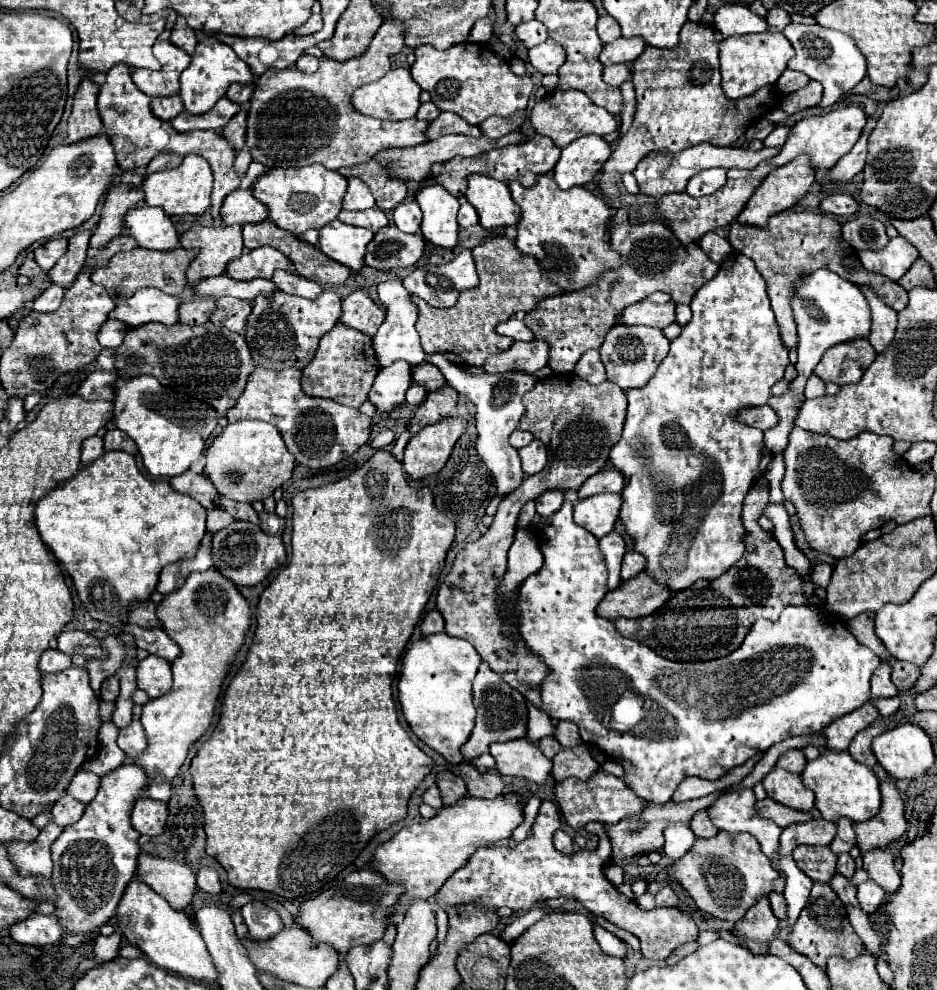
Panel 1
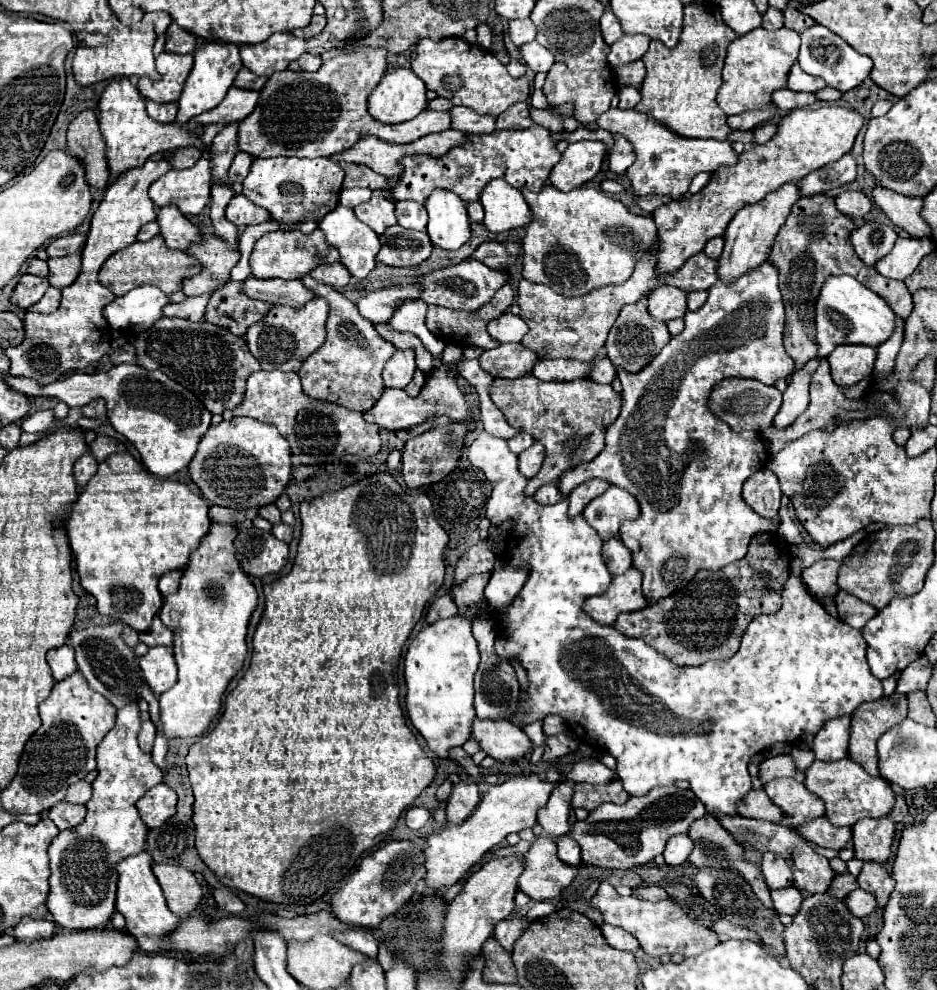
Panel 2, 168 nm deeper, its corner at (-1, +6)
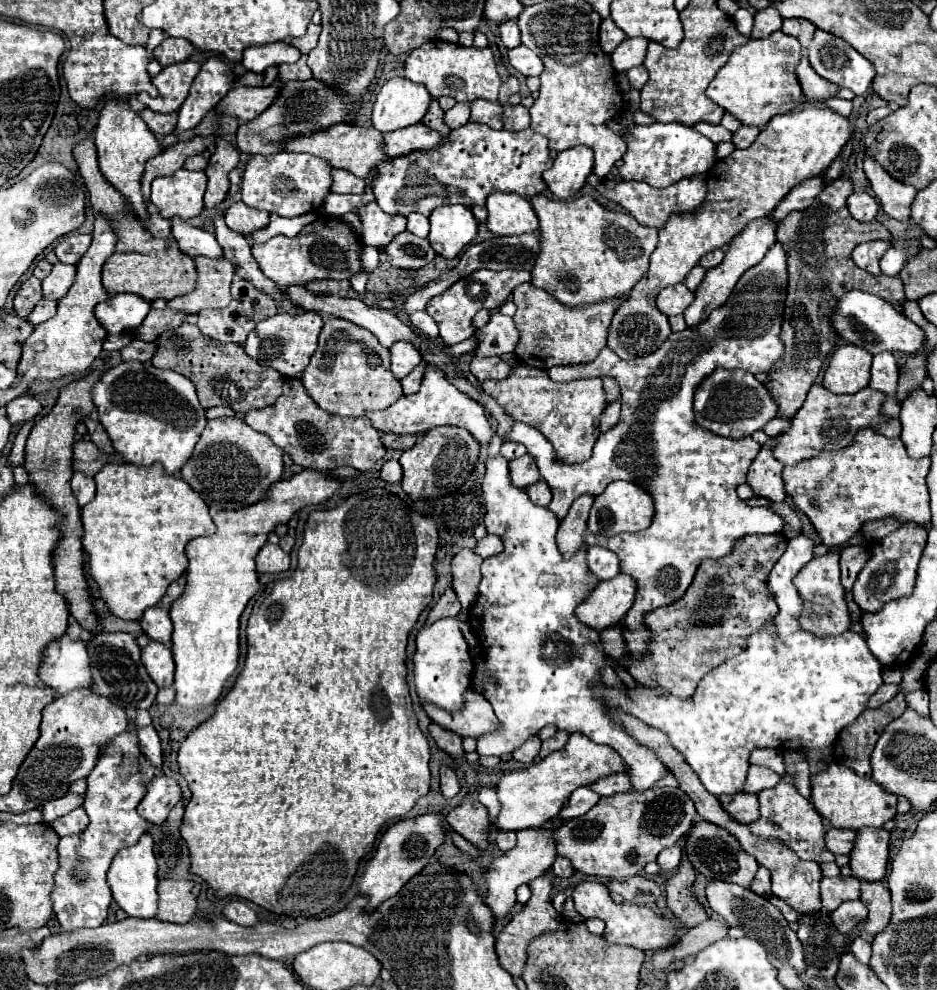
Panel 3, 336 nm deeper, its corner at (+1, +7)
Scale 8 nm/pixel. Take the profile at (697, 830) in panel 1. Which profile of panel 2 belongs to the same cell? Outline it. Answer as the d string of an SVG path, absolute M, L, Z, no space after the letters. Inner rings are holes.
M706 814L706 816L698 818L698 820L690 826L688 834L690 834L690 838L694 840L694 850L692 850L692 854L690 854L690 862L692 862L694 866L714 866L714 868L724 868L724 866L728 868L728 866L730 866L730 868L738 870L738 872L750 882L750 886L752 886L754 894L758 896L758 900L760 900L766 908L770 908L770 910L774 908L774 906L772 906L772 900L770 900L770 890L768 890L768 886L766 886L766 882L764 882L764 876L762 876L760 868L744 860L742 848L736 844L734 836L732 836L730 832L726 832L714 816Z

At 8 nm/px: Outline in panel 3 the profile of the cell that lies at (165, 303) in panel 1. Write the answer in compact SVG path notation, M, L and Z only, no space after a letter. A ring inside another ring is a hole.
M120 293L120 295L110 297L110 299L104 301L104 303L98 303L94 315L96 315L98 323L100 323L108 333L124 333L124 329L136 329L136 327L144 321L144 317L148 315L148 311L150 311L150 303L144 301L142 297L132 295L132 293Z

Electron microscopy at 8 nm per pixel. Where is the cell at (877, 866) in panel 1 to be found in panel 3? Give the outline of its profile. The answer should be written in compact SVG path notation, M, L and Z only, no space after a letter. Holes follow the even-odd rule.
M864 881L860 901L864 901L866 907L868 907L866 933L878 935L890 923L890 915L892 915L890 891L886 889L884 883L866 883Z

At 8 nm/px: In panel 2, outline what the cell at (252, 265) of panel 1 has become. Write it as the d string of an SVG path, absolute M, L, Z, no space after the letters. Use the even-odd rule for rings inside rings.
M316 228L312 234L302 232L270 232L264 234L250 254L250 270L254 278L302 278L320 264L338 262L338 252L324 240L324 234Z

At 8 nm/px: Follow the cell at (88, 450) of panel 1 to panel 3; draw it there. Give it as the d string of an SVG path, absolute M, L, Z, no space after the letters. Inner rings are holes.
M74 473L70 485L72 485L72 493L78 499L80 507L88 505L94 499L94 495L96 495L96 483L94 483L94 479L86 477L82 473Z

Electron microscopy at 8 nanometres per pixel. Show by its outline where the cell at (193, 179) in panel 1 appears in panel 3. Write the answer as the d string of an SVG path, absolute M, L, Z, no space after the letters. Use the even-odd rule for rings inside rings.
M178 169L172 177L158 177L152 183L152 195L150 201L156 205L158 213L164 219L172 219L172 217L180 217L180 219L192 219L196 215L200 215L200 211L204 209L204 191L206 191L206 173L204 171L188 171L188 169Z

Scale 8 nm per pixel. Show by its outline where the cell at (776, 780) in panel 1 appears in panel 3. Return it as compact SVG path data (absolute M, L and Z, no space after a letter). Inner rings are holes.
M780 781L776 787L760 791L760 819L756 819L756 823L750 823L748 827L756 837L782 841L788 849L796 851L800 859L808 859L816 863L834 861L834 853L830 853L824 843L826 831L824 831L822 817L818 815L814 805L796 791L792 783Z

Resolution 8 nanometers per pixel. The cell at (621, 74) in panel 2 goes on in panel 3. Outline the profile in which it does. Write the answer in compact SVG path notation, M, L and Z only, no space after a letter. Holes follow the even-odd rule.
M640 65L640 67L630 69L626 75L628 75L630 85L632 85L634 89L642 89L642 87L646 85L646 81L648 81L648 71L646 71L642 65Z

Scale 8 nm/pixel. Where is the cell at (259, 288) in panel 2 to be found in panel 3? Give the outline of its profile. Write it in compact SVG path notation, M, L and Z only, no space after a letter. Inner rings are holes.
M294 285L294 287L288 287L286 293L290 295L290 299L292 299L294 303L298 303L300 307L304 307L306 311L320 311L320 313L324 313L324 315L334 315L334 317L340 317L340 319L348 319L348 321L352 321L354 325L360 325L360 327L368 329L370 333L374 333L374 335L378 337L378 341L380 341L384 347L390 347L390 345L396 343L396 341L410 341L410 343L414 343L416 347L420 347L418 335L416 335L408 325L404 325L394 313L384 311L384 309L376 309L376 307L368 307L368 305L362 303L360 299L350 299L350 297L342 299L342 297L336 297L336 295L314 295L314 293L304 291L304 289L306 289L306 287L296 287L296 285Z

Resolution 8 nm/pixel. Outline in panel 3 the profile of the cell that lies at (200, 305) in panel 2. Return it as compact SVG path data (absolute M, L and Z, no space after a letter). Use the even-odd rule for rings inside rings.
M162 309L162 311L150 311L144 319L144 323L136 329L136 337L142 341L156 341L164 331L180 327L184 321L196 323L196 315L184 315L180 311Z

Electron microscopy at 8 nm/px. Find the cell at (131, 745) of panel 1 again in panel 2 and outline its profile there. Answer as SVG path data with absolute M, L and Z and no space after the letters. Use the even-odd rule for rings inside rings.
M148 720L148 722L142 722L140 726L140 732L138 732L138 744L144 752L150 752L152 750L152 744L154 744L154 736L156 736L156 726Z

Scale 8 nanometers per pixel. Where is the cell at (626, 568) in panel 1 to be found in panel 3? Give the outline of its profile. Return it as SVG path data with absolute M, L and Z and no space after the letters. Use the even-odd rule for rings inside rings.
M588 547L586 551L586 563L588 563L588 569L600 579L612 579L620 573L620 561L618 557L604 549L604 547Z

